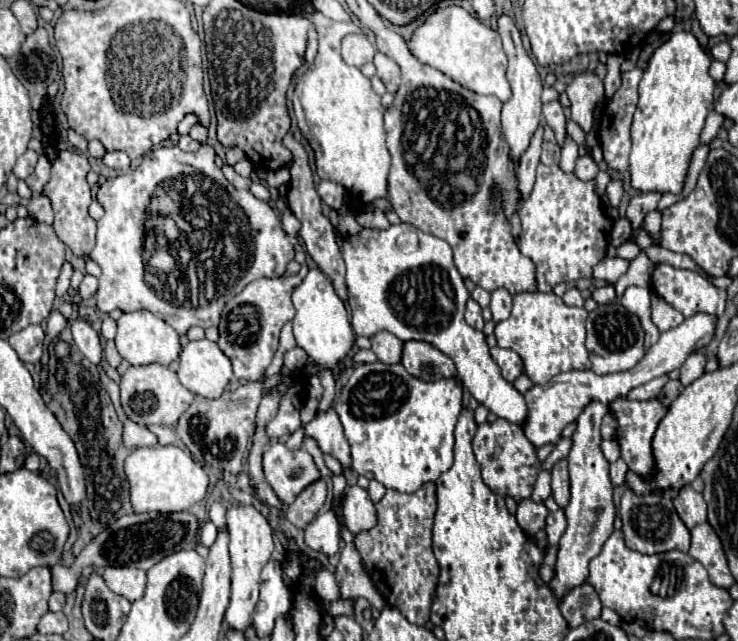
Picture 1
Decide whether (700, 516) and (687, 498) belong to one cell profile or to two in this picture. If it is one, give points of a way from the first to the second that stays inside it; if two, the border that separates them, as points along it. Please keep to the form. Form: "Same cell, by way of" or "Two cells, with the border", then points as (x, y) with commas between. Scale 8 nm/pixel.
Same cell, by way of (691, 509)

